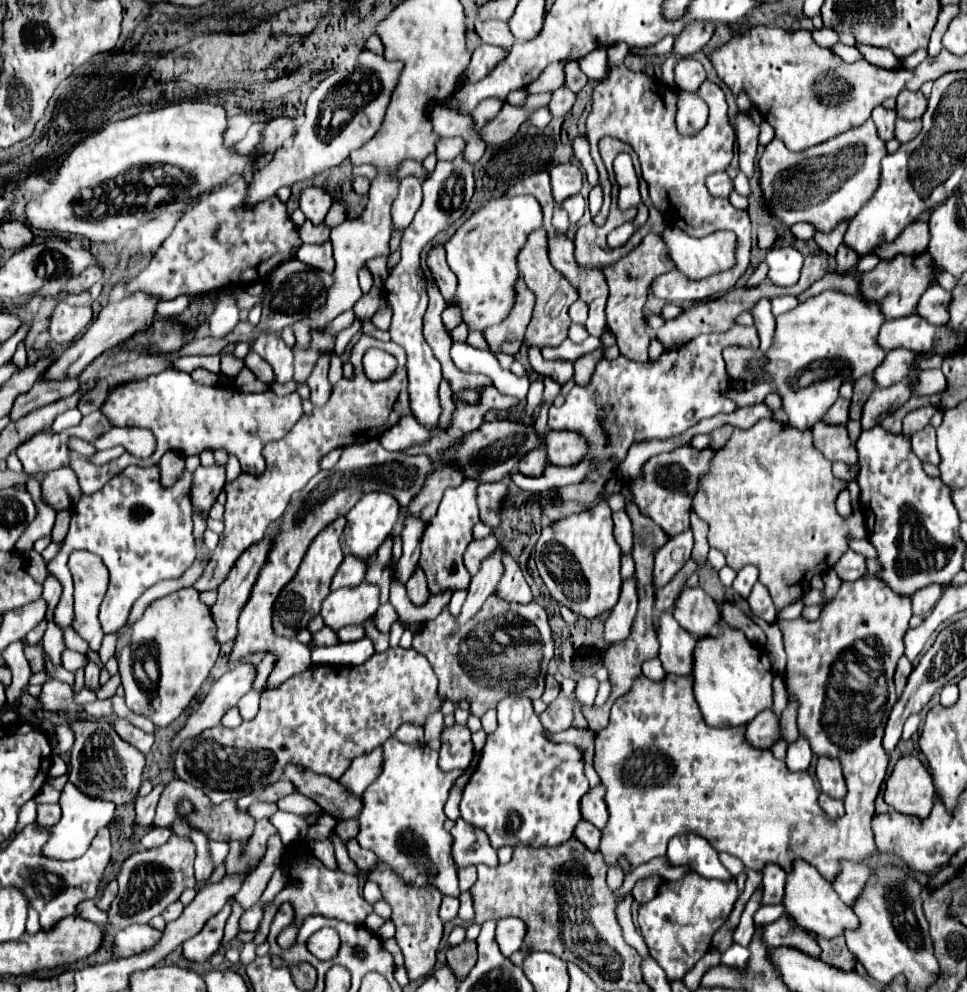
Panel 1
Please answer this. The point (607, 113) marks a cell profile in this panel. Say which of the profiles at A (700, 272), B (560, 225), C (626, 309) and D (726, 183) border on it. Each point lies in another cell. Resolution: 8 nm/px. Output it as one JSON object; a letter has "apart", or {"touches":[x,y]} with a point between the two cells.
{"A":{"touches":[701,237]},"B":"apart","C":{"touches":[658,275]},"D":{"touches":[708,188]}}

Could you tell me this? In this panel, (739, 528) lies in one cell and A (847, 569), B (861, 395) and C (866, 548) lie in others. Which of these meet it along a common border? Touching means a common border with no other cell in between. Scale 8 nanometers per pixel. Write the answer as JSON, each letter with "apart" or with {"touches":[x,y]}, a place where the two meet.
{"A":{"touches":[839,557]},"B":"apart","C":{"touches":[856,539]}}

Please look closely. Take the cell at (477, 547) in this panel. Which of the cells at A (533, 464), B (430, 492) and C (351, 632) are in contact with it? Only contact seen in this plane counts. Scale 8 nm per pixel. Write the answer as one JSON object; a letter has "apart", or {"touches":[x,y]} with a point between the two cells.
{"A":"apart","B":"apart","C":"apart"}

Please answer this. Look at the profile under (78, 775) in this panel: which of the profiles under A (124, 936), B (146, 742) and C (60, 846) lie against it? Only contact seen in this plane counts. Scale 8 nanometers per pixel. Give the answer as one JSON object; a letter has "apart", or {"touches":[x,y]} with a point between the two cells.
{"A":"apart","B":{"touches":[126,741]},"C":{"touches":[91,795]}}

